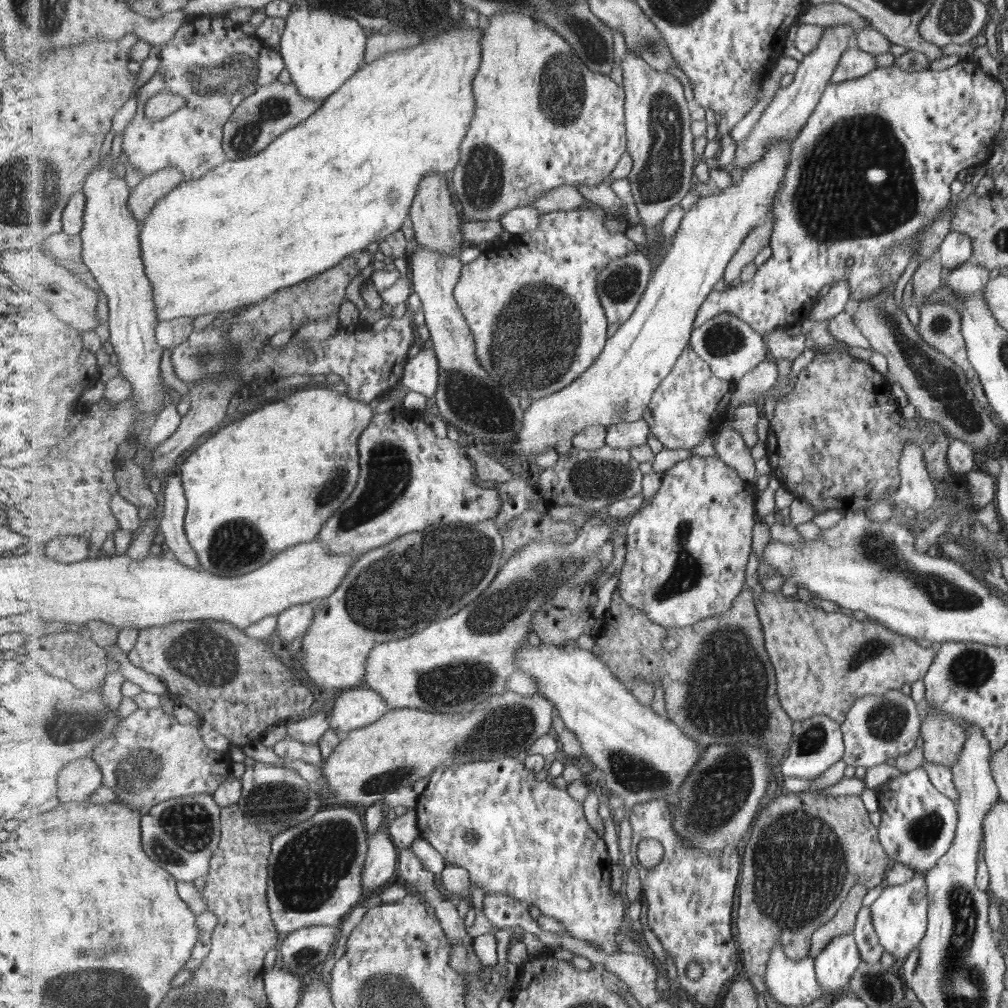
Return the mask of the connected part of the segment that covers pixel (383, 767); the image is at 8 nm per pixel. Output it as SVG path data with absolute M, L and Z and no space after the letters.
M505 691L505 694L495 694L481 702L471 712L461 711L458 714L434 714L414 708L390 709L377 722L352 731L340 742L331 757L320 766L334 795L330 798L341 802L357 812L383 800L387 794L392 794L401 788L412 787L422 778L432 777L433 772L441 766L467 765L471 762L497 761L503 758L521 756L532 753L535 744L549 734L554 727L557 714L554 703L541 694L526 697L525 695Z

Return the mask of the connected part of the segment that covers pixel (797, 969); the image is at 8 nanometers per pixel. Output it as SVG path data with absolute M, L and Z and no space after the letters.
M781 942L773 948L764 980L769 993L787 1006L809 1006L826 993L817 980L816 959L793 960L785 954Z

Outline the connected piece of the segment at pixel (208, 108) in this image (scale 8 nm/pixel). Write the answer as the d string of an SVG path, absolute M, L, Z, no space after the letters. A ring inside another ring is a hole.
M209 13L191 19L179 29L175 39L163 45L160 53L160 64L154 75L140 87L138 93L136 114L126 125L122 137L122 150L128 161L142 173L142 178L165 168L177 168L185 174L183 182L199 180L216 166L227 161L224 149L225 125L233 116L234 110L248 96L255 94L263 85L273 84L279 74L286 68L280 51L275 52L267 46L256 34L245 34L240 22L233 22L225 13ZM169 90L173 94L188 96L187 106L179 108L175 114L167 116L165 120L153 122L145 116L147 100L157 96L159 92Z

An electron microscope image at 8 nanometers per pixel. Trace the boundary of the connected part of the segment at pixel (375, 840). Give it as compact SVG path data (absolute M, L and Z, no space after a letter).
M385 832L368 835L368 856L363 866L363 890L365 895L373 895L373 890L385 886L397 868L399 849Z

